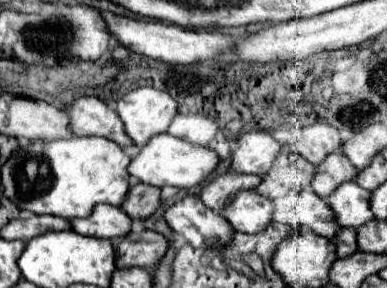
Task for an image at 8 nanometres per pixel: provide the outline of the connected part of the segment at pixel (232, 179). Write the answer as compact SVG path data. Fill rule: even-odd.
M222 174L218 178L214 178L212 182L206 184L206 188L200 194L200 200L220 212L230 204L230 198L234 198L238 192L242 190L256 190L258 184L262 182L260 176L248 176L248 174Z

